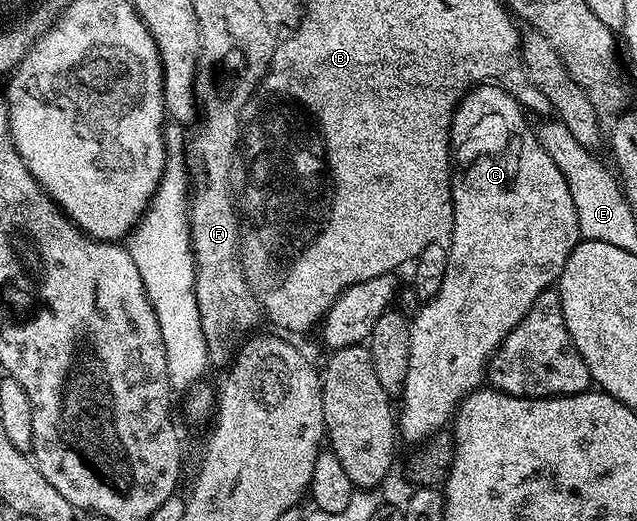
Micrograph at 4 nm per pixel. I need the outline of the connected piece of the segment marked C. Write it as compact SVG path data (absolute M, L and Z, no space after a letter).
M481 84L480 87L473 88L465 95L464 99L456 106L452 116L452 150L454 153L454 168L458 173L458 190L452 193L452 209L454 210L454 222L452 223L452 235L448 249L448 265L446 266L446 278L442 278L442 290L432 300L423 301L419 305L420 313L411 317L412 333L410 334L410 366L404 375L404 386L399 393L398 399L398 432L404 436L413 446L419 446L428 439L429 436L436 435L445 427L444 423L451 421L455 417L457 408L467 396L476 391L485 383L488 371L488 362L493 354L496 353L500 343L516 326L526 318L530 306L538 298L538 294L549 291L559 281L562 270L566 266L566 258L574 250L574 246L579 244L582 237L578 224L578 213L574 208L574 201L570 196L570 188L566 184L562 171L550 158L550 154L543 149L540 144L540 137L528 125L528 120L524 117L524 112L520 109L519 99L509 93L499 84Z

